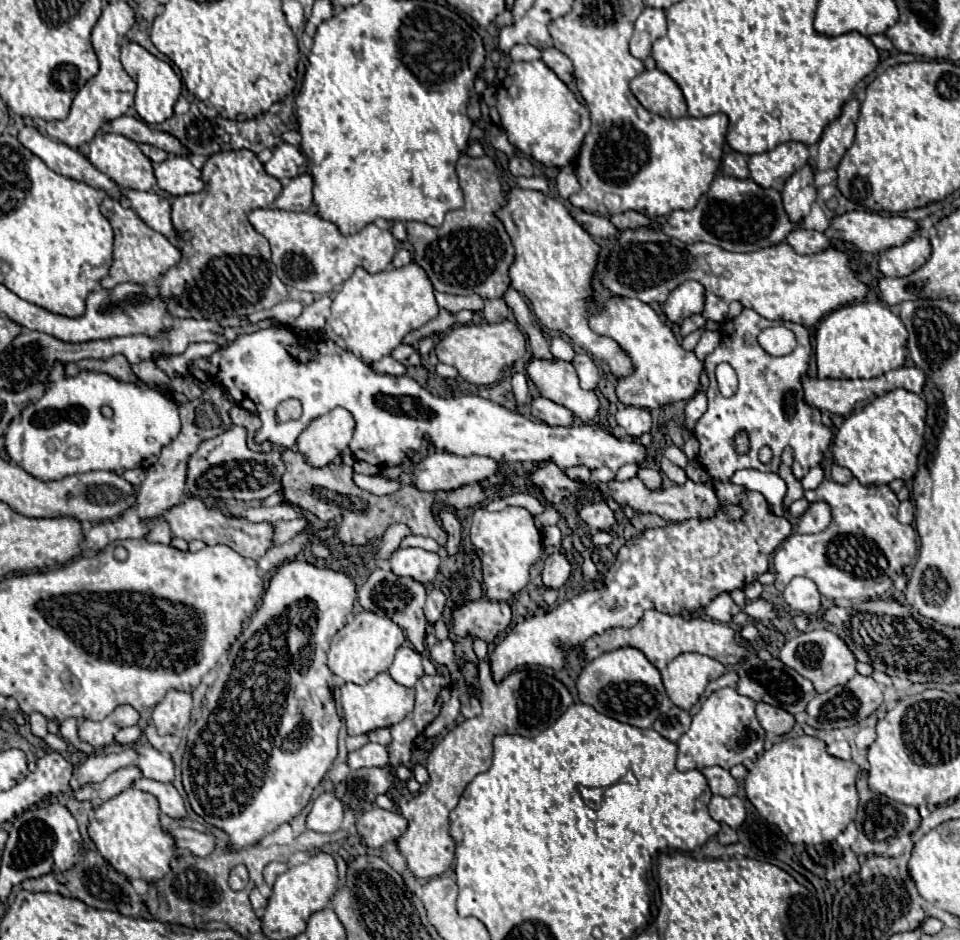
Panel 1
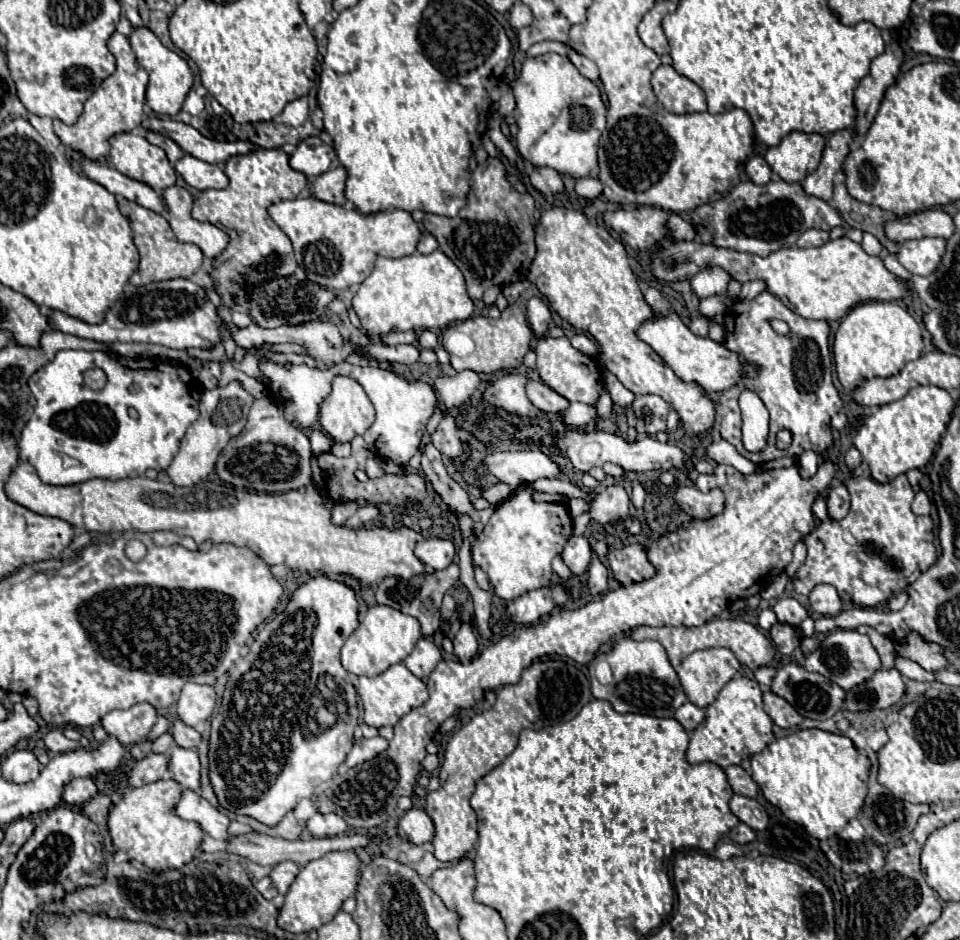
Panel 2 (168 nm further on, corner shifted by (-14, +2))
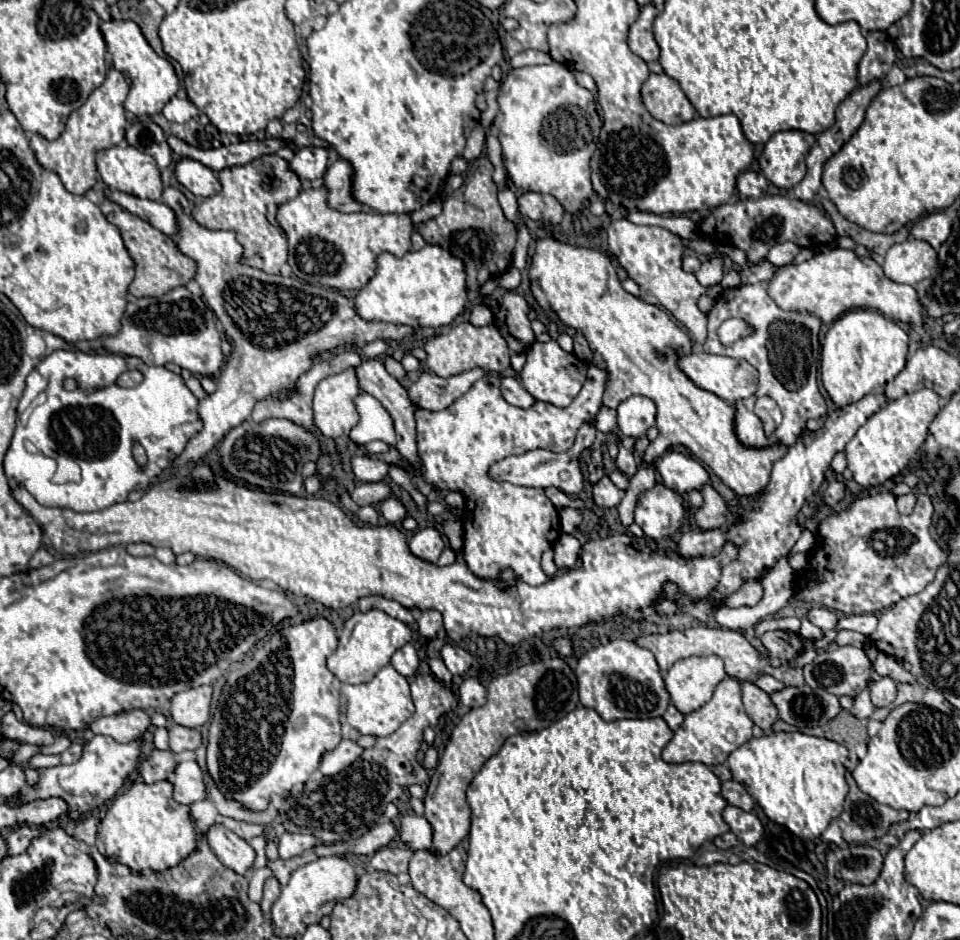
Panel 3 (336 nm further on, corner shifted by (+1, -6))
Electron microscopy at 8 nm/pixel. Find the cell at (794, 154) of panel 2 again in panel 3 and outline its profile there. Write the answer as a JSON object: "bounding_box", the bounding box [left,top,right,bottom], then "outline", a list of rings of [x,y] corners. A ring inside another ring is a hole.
{"bounding_box":[759,130,815,188],"outline":[[[801,130],[777,132],[763,146],[759,166],[777,188],[793,188],[805,176],[805,156],[815,144],[813,134]]]}

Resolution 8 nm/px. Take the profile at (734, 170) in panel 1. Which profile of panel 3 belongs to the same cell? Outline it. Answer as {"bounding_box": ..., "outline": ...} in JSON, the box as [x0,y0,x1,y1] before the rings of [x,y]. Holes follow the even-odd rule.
{"bounding_box":[737,170,769,198],"outline":[[[747,170],[737,178],[737,190],[745,198],[761,198],[767,192],[769,180],[755,170]]]}

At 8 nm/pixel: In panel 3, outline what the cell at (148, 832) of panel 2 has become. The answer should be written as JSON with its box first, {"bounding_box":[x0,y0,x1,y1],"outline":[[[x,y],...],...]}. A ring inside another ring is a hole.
{"bounding_box":[97,780,197,872],"outline":[[[167,780],[155,784],[135,782],[127,792],[119,794],[101,820],[97,838],[109,858],[119,858],[119,862],[127,864],[133,872],[149,868],[161,872],[173,868],[187,858],[197,844],[191,810],[189,806],[175,802],[173,784]]]}

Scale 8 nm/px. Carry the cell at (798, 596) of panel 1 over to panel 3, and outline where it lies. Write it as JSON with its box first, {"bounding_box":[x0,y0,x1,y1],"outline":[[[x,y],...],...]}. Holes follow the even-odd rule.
{"bounding_box":[807,608,837,630],"outline":[[[811,608],[807,618],[811,624],[819,626],[821,630],[833,630],[837,626],[837,616],[827,608]]]}

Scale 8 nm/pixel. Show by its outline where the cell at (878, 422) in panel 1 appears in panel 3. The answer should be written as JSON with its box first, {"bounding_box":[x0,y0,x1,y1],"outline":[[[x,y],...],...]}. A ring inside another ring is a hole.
{"bounding_box":[845,390,939,488],"outline":[[[917,390],[891,400],[879,412],[875,412],[849,440],[845,446],[847,468],[853,472],[853,480],[865,488],[879,486],[897,476],[911,460],[911,456],[921,448],[927,438],[927,428],[939,412],[939,396],[929,390]]]}

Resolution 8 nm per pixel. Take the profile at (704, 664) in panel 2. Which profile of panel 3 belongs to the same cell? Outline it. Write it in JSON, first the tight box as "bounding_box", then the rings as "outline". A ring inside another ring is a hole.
{"bounding_box":[665,656,725,714],"outline":[[[691,656],[675,662],[665,676],[673,706],[681,714],[699,710],[709,702],[715,686],[725,678],[723,662],[717,656]]]}

